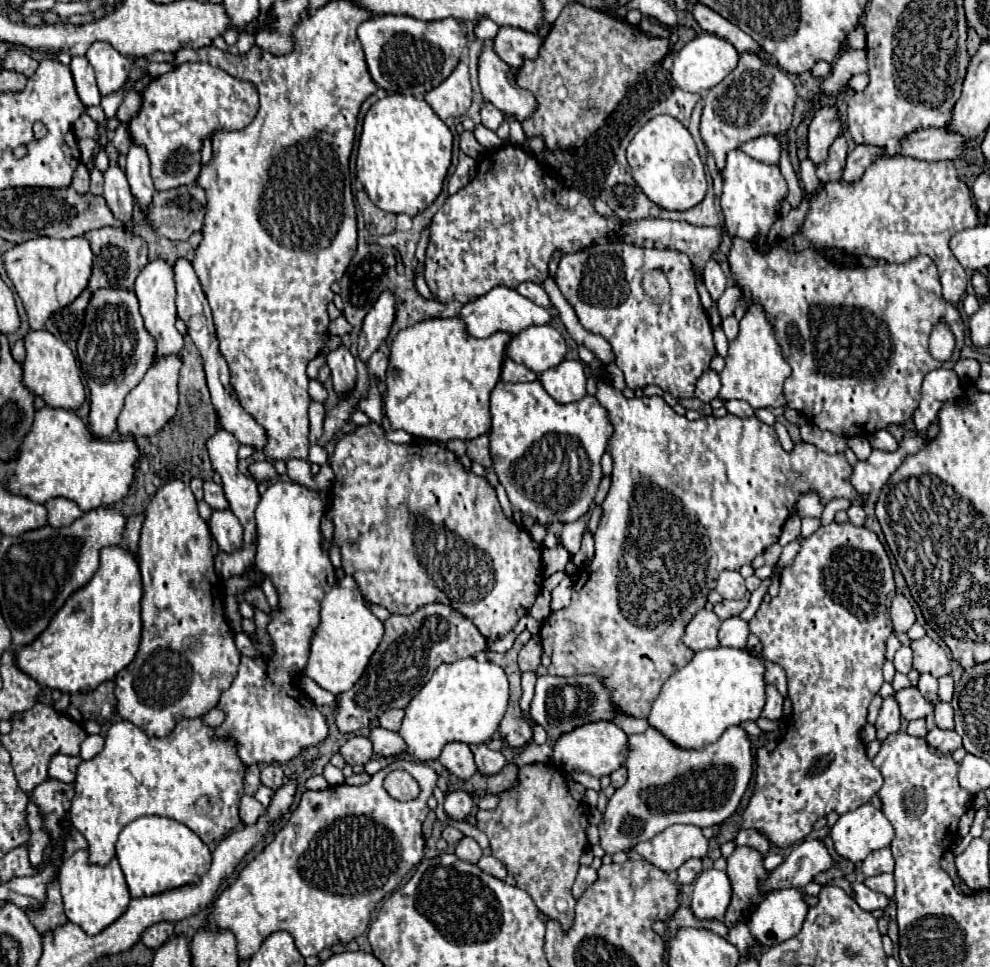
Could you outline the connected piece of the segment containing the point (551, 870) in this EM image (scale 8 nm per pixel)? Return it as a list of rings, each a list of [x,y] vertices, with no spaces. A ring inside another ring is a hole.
[[[526,764],[518,770],[518,786],[504,790],[498,794],[498,806],[494,810],[480,810],[476,814],[476,826],[488,836],[490,840],[490,848],[492,848],[492,856],[496,856],[508,870],[508,874],[512,874],[516,878],[516,886],[526,890],[534,904],[538,906],[538,910],[548,918],[548,920],[558,920],[562,924],[562,930],[568,932],[572,928],[574,922],[574,906],[576,900],[572,898],[572,884],[576,878],[576,872],[580,868],[580,856],[586,852],[588,848],[588,836],[586,836],[586,828],[588,828],[588,810],[584,804],[580,804],[578,800],[572,798],[572,794],[568,792],[568,784],[566,784],[566,776],[562,770],[548,766],[548,764]],[[558,898],[566,898],[570,904],[570,912],[568,916],[562,916],[554,902]]]

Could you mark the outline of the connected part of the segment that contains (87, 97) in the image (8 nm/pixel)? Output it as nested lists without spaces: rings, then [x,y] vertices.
[[[72,56],[70,70],[72,70],[74,82],[76,82],[76,90],[78,90],[78,96],[80,96],[82,104],[84,106],[100,104],[102,96],[100,96],[100,90],[96,86],[94,68],[92,68],[92,64],[88,64],[86,56]]]

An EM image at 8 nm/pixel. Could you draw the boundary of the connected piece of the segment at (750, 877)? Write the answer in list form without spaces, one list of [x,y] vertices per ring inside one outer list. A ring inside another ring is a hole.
[[[736,846],[736,850],[728,856],[728,878],[732,882],[732,902],[724,916],[726,926],[732,926],[738,920],[748,922],[752,912],[764,900],[758,892],[758,882],[768,876],[762,864],[760,852],[748,846]]]

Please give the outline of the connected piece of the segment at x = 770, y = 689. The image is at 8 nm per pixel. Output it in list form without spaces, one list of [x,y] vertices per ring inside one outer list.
[[[766,686],[766,706],[762,710],[762,716],[768,720],[780,720],[784,712],[784,698],[778,694],[774,686]]]

